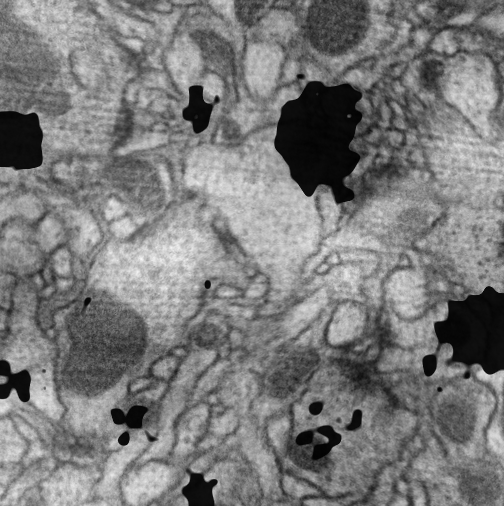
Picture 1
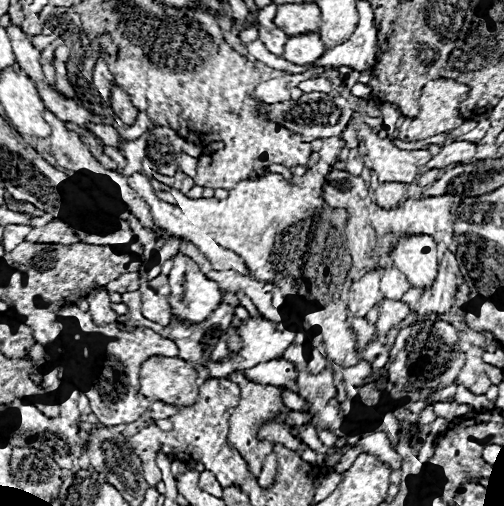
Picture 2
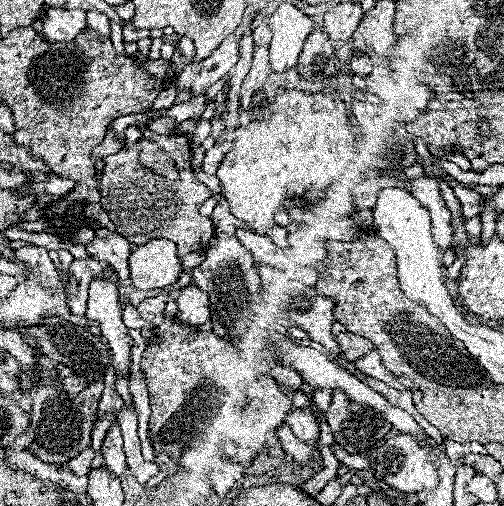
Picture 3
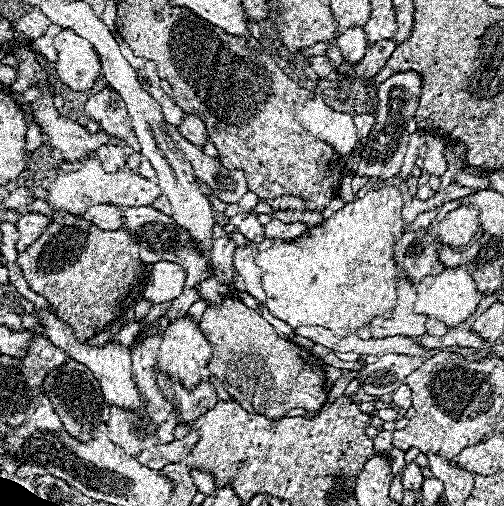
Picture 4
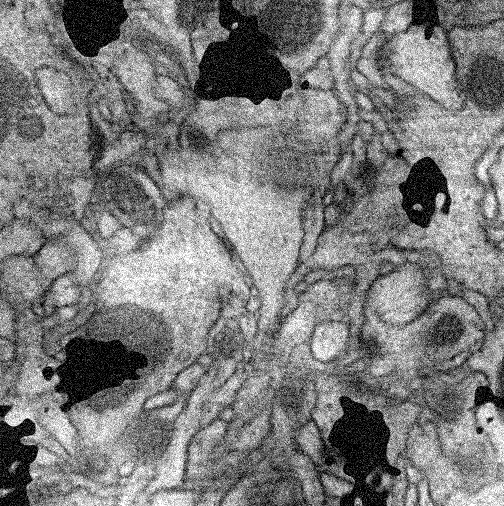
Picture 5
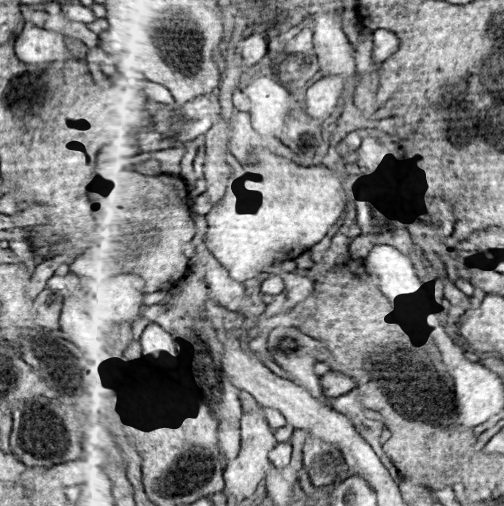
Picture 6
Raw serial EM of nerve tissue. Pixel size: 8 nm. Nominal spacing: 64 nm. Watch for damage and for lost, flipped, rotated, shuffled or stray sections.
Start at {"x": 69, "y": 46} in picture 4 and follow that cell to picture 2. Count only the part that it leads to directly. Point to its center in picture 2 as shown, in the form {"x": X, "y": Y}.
{"x": 18, "y": 96}

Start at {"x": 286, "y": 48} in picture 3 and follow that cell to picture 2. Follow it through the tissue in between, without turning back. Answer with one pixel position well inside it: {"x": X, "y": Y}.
{"x": 417, "y": 259}

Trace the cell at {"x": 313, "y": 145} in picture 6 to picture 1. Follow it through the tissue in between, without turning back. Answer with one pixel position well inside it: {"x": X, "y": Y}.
{"x": 249, "y": 114}

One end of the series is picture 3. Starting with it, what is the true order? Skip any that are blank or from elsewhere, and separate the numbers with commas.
3, 6, 4, 1, 5, 2

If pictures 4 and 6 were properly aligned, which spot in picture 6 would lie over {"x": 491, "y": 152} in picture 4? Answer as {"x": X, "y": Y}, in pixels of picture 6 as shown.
{"x": 391, "y": 85}

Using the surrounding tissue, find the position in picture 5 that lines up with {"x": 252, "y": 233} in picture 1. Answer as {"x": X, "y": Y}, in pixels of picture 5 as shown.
{"x": 245, "y": 242}

